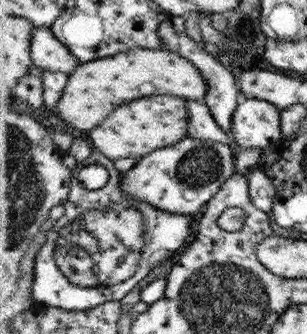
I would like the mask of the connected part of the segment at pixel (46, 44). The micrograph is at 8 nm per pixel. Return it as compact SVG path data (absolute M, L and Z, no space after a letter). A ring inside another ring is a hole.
M36 27L33 35L34 64L47 71L63 71L72 75L82 61L63 44L51 27Z

